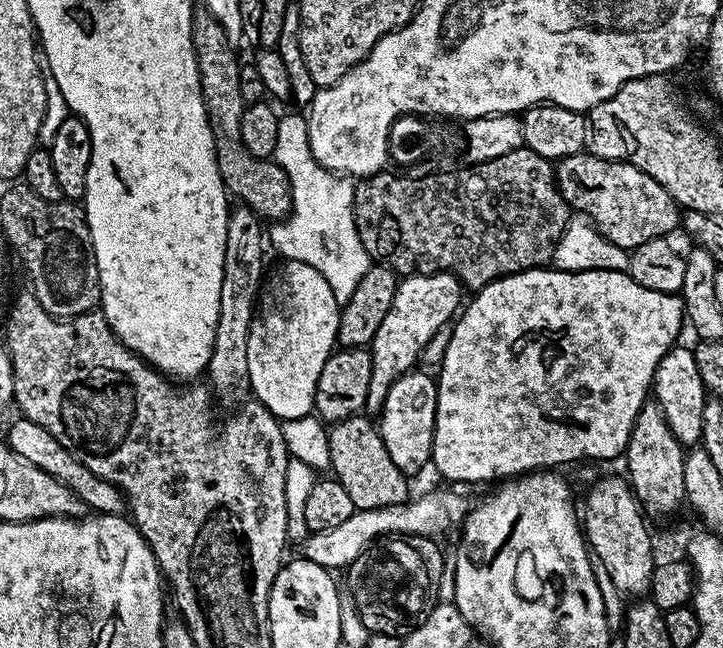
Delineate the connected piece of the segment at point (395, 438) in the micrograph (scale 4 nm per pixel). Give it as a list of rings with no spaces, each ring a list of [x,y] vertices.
[[[413,370],[402,374],[390,386],[386,394],[386,402],[378,413],[378,427],[382,442],[386,442],[386,450],[398,470],[412,478],[415,472],[429,467],[432,459],[432,443],[436,429],[436,390],[437,381],[432,380],[421,370]]]

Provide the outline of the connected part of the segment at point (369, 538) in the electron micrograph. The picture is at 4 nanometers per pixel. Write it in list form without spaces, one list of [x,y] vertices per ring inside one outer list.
[[[428,492],[425,496],[409,498],[398,506],[382,506],[370,510],[357,510],[342,522],[342,526],[334,526],[334,530],[322,530],[311,533],[302,542],[303,559],[312,560],[318,566],[329,570],[347,569],[362,553],[377,543],[379,536],[388,536],[397,532],[400,538],[436,538],[439,532],[446,531],[448,524],[463,525],[465,516],[470,511],[467,504],[456,492]]]

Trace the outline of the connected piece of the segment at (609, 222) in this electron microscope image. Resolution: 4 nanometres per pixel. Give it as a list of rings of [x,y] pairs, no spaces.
[[[581,150],[572,156],[555,161],[554,171],[556,186],[569,209],[587,218],[614,246],[631,250],[642,246],[642,242],[671,237],[671,232],[681,227],[682,209],[676,203],[676,199],[661,184],[654,182],[650,174],[638,170],[638,166],[621,160],[607,160],[601,156],[592,155],[591,151]]]

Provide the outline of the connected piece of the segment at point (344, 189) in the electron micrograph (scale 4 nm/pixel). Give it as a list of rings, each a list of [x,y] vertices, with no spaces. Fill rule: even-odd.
[[[280,116],[278,146],[276,147],[275,163],[288,176],[291,185],[296,185],[292,191],[292,210],[283,222],[276,222],[270,228],[270,244],[281,252],[284,260],[297,260],[306,266],[314,266],[326,282],[330,282],[330,290],[334,290],[334,298],[343,306],[358,290],[358,282],[362,282],[362,274],[370,267],[368,251],[362,246],[362,238],[356,229],[356,190],[357,185],[347,175],[331,172],[323,168],[316,160],[308,141],[308,122],[301,116]]]

